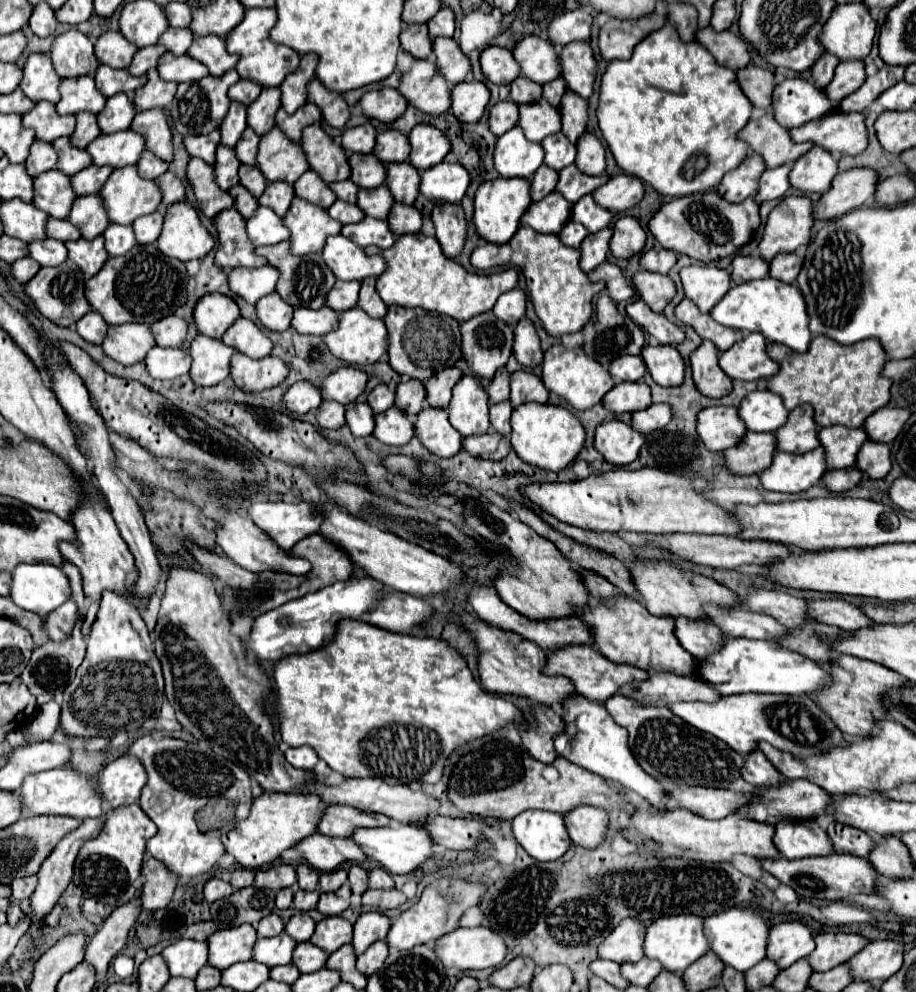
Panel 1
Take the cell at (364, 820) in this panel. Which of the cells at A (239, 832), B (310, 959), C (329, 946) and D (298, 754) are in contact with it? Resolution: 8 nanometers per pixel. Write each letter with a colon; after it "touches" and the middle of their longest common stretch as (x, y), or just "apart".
A: touches (318, 818)
B: apart
C: apart
D: apart

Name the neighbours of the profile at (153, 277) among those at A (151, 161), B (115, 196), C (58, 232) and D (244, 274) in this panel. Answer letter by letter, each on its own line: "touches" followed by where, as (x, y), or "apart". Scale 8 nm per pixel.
A: apart
B: apart
C: apart
D: apart

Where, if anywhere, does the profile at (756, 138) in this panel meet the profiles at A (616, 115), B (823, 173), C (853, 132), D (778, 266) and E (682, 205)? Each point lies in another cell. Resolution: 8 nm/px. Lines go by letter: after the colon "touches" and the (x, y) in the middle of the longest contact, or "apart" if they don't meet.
A: touches (743, 139)
B: touches (805, 153)
C: touches (800, 142)
D: apart
E: apart

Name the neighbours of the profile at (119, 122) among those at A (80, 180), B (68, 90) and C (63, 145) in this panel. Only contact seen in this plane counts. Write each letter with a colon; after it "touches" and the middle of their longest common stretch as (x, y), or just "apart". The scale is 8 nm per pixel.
A: apart
B: touches (104, 106)
C: apart

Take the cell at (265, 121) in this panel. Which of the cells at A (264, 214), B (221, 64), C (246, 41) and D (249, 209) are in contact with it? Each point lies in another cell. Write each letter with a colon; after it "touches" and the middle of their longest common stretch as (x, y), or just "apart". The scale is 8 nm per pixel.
A: apart
B: apart
C: touches (271, 86)
D: apart

